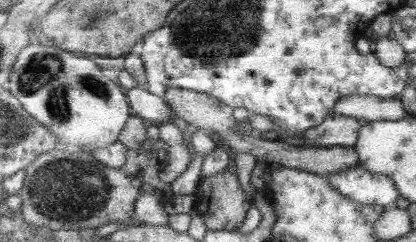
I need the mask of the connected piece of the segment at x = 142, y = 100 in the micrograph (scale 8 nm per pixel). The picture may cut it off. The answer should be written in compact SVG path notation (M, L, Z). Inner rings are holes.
M138 85L127 91L127 97L131 104L132 114L144 118L148 123L160 125L174 122L175 112L164 98L156 97L146 89Z

